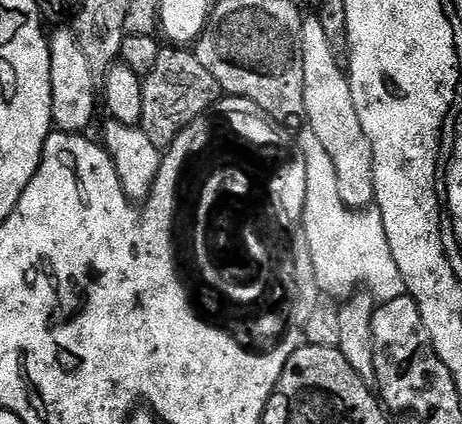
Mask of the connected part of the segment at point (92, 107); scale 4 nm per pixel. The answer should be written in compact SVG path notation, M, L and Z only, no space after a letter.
M56 28L51 31L48 47L50 48L50 84L52 85L52 125L55 127L57 131L66 133L66 134L78 134L84 131L87 131L87 126L91 124L92 117L96 114L96 106L98 110L98 80L94 77L94 75L90 72L90 63L86 60L86 55L82 53L82 44L78 44L78 40L76 39L76 31L75 29L68 28L68 30L60 30L64 28Z

